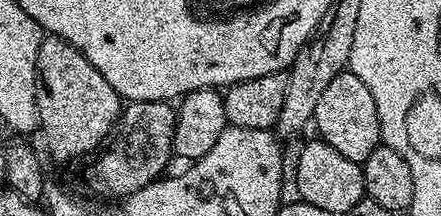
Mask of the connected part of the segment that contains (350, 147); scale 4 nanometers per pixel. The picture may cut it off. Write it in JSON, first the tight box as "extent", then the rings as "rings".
{"extent":[313,71,381,162],"rings":[[[344,71],[337,75],[337,79],[329,82],[321,100],[317,102],[317,111],[313,118],[313,129],[329,147],[341,151],[345,159],[362,162],[373,155],[373,151],[381,144],[379,136],[379,120],[377,119],[377,103],[373,103],[373,94],[369,87],[361,83],[357,75]]]}

